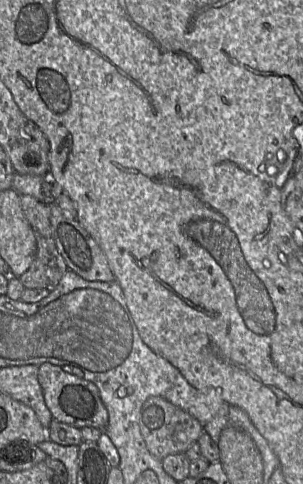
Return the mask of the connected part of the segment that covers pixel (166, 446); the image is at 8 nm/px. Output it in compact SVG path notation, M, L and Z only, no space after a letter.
M153 396L143 404L140 412L140 430L149 452L159 460L171 454L185 453L204 432L204 426L192 415L165 398Z

